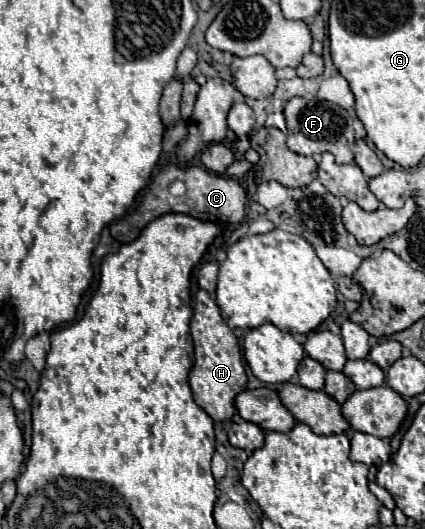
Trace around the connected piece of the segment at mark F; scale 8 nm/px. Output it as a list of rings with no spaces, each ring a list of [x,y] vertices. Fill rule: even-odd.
[[[291,98],[285,106],[285,118],[287,118],[287,146],[303,156],[319,156],[323,152],[331,152],[337,160],[337,164],[351,164],[353,162],[353,116],[345,108],[331,104],[331,102],[319,102],[309,98]]]

